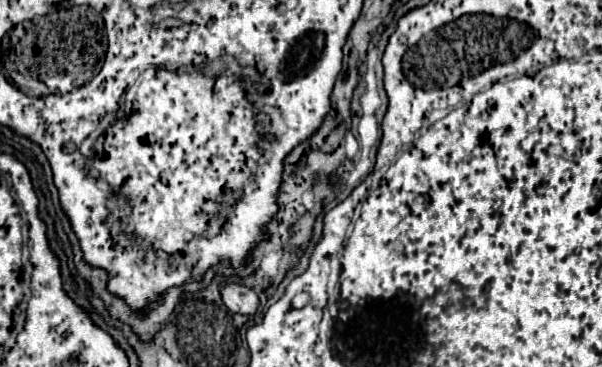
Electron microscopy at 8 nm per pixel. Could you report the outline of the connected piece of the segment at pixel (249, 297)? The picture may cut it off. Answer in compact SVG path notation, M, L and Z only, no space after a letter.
M225 283L219 287L223 303L227 305L227 309L231 313L243 313L243 315L251 315L255 313L259 299L255 295L255 291L251 291L249 287L241 285L241 283Z

